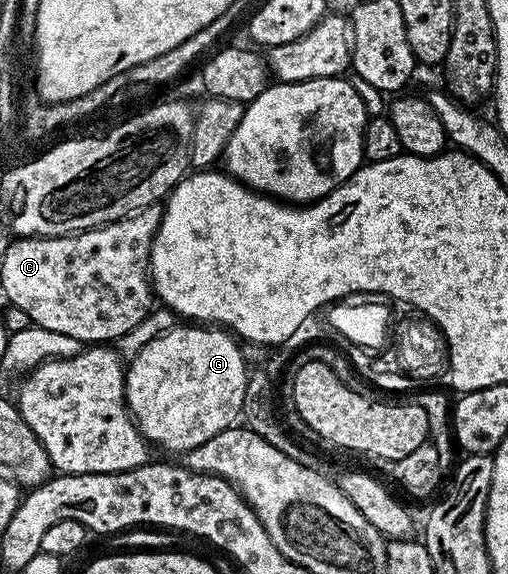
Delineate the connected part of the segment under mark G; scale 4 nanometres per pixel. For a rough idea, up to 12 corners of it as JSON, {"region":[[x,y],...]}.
{"region":[[220,326],[127,361],[149,445],[183,454],[241,419],[249,365]]}

